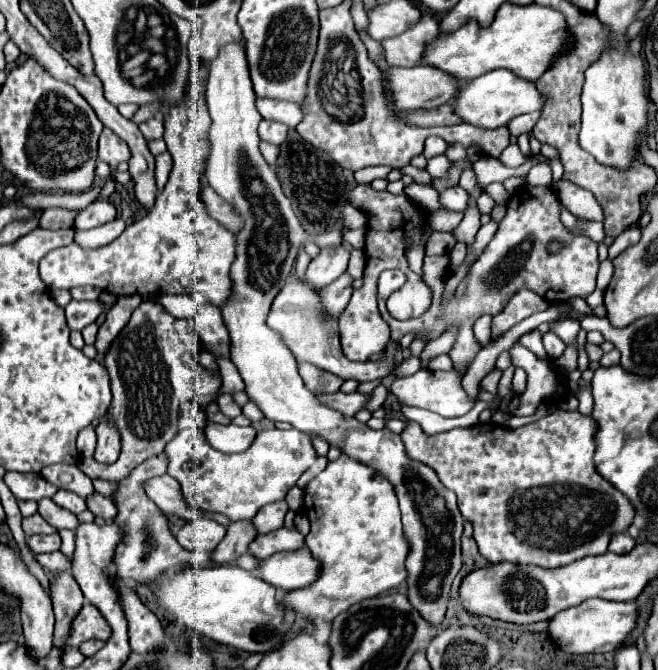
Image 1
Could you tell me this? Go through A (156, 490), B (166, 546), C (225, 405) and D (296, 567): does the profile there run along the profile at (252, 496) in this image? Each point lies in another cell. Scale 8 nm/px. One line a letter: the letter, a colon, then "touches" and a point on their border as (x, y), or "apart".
A: touches (181, 491)
B: touches (167, 459)
C: apart
D: apart

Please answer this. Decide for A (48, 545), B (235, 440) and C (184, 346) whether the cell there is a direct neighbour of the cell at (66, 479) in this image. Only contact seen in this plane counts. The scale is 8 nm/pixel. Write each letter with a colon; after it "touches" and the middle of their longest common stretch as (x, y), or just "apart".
A: apart
B: apart
C: touches (84, 472)

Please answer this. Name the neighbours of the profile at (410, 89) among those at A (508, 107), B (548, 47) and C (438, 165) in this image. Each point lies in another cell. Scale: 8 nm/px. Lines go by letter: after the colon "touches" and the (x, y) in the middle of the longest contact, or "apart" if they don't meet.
A: touches (457, 93)
B: touches (444, 71)
C: apart

